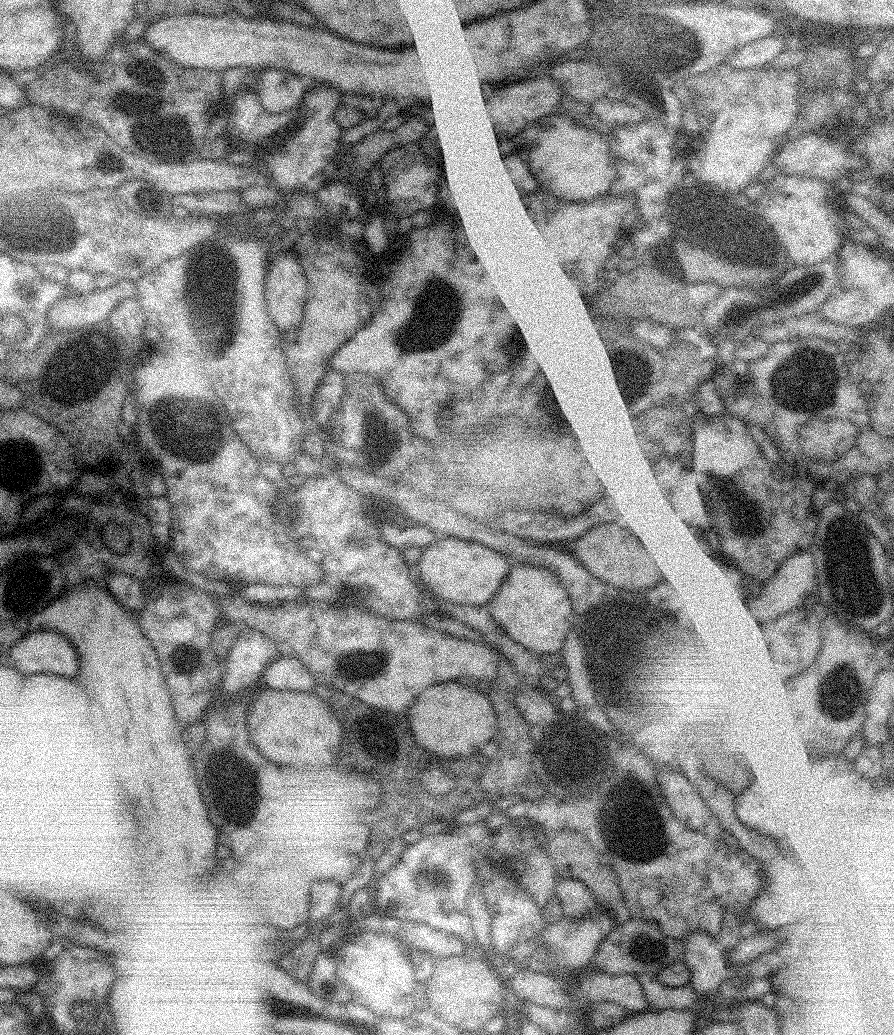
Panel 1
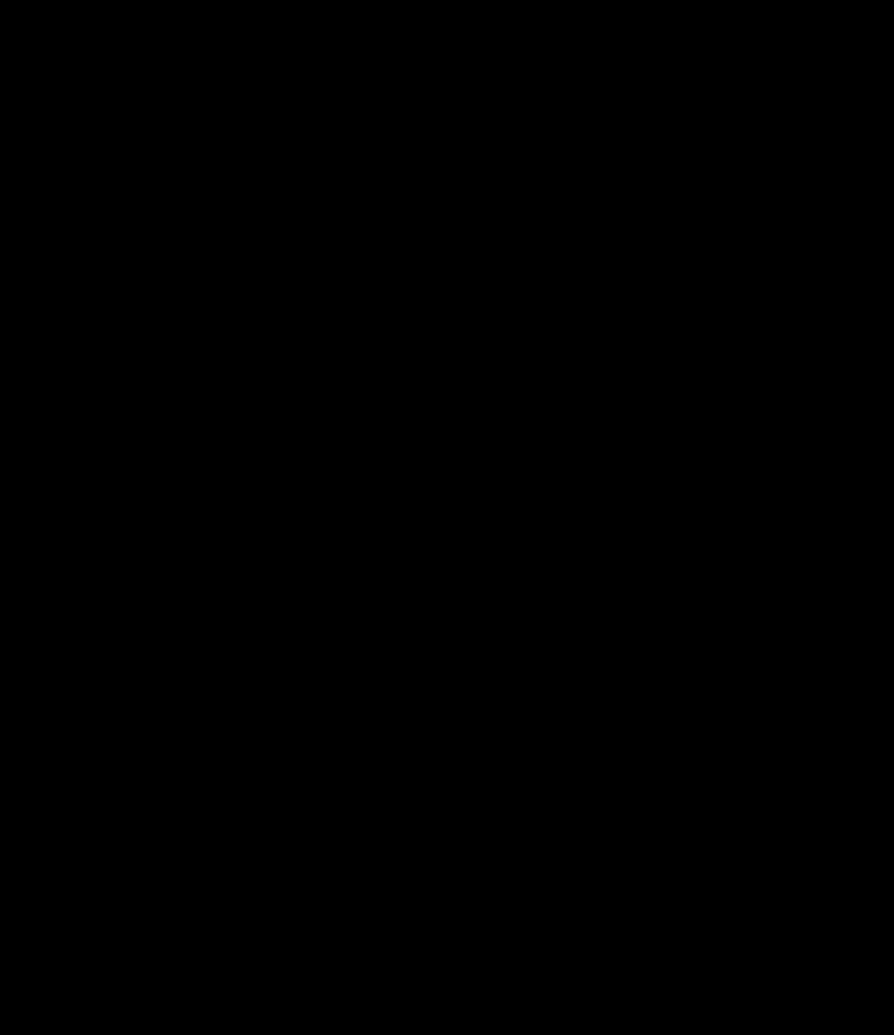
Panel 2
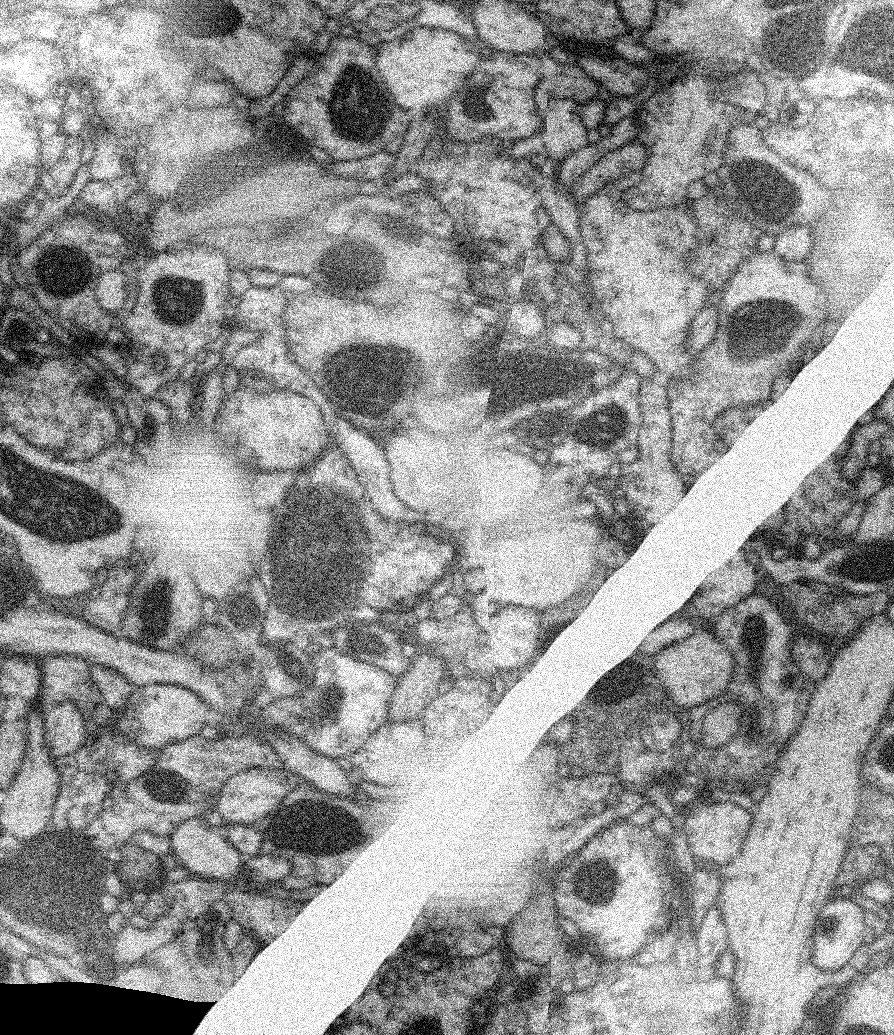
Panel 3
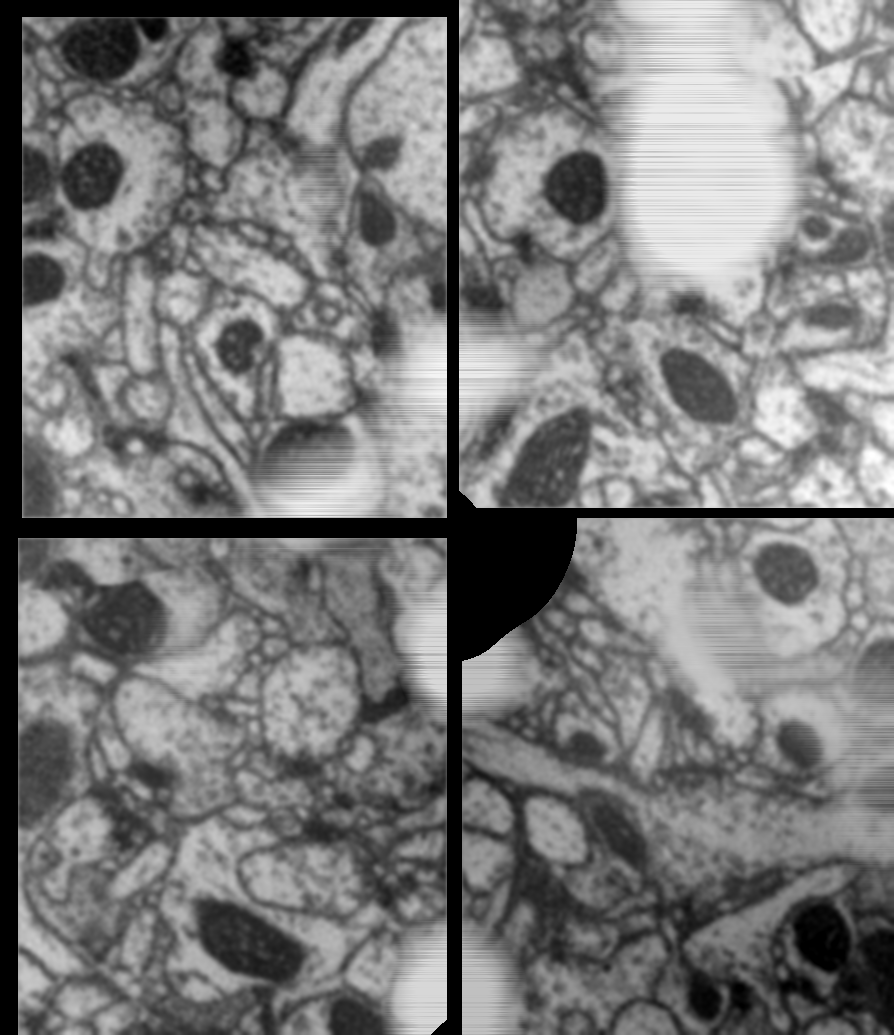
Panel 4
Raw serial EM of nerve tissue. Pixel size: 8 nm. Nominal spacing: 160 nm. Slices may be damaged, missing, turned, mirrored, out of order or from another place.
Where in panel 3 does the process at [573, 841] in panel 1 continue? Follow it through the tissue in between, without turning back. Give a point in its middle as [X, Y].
[418, 687]

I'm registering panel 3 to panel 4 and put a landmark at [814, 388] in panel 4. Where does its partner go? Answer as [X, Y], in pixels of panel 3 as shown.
[254, 746]

